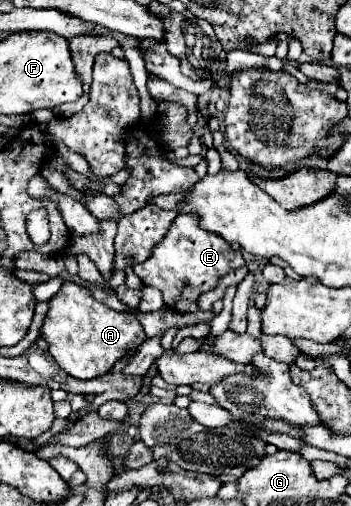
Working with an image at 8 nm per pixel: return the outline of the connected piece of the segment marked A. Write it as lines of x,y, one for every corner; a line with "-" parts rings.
67,281
49,303
49,313
41,327
43,339
49,343
49,353
55,363
75,379
87,381
109,373
119,359
129,355
147,339
135,315
119,313
97,303
87,289
73,281

